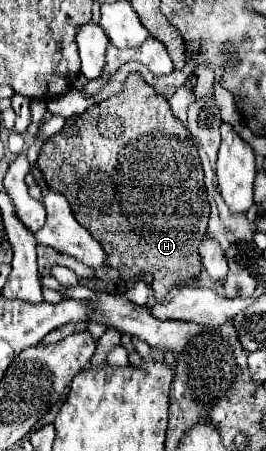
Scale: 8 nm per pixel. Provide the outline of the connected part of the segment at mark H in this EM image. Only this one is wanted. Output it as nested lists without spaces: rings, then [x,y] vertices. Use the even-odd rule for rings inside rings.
[[[130,73],[120,93],[78,117],[70,117],[66,127],[44,143],[38,155],[38,167],[48,187],[70,199],[76,221],[80,221],[96,241],[104,245],[114,235],[114,249],[104,249],[108,255],[106,263],[116,267],[124,281],[150,273],[154,295],[166,299],[174,287],[198,279],[202,271],[198,245],[206,235],[210,215],[198,147],[184,123],[172,115],[168,99],[154,93],[140,73]],[[120,223],[122,235],[116,235]]]

